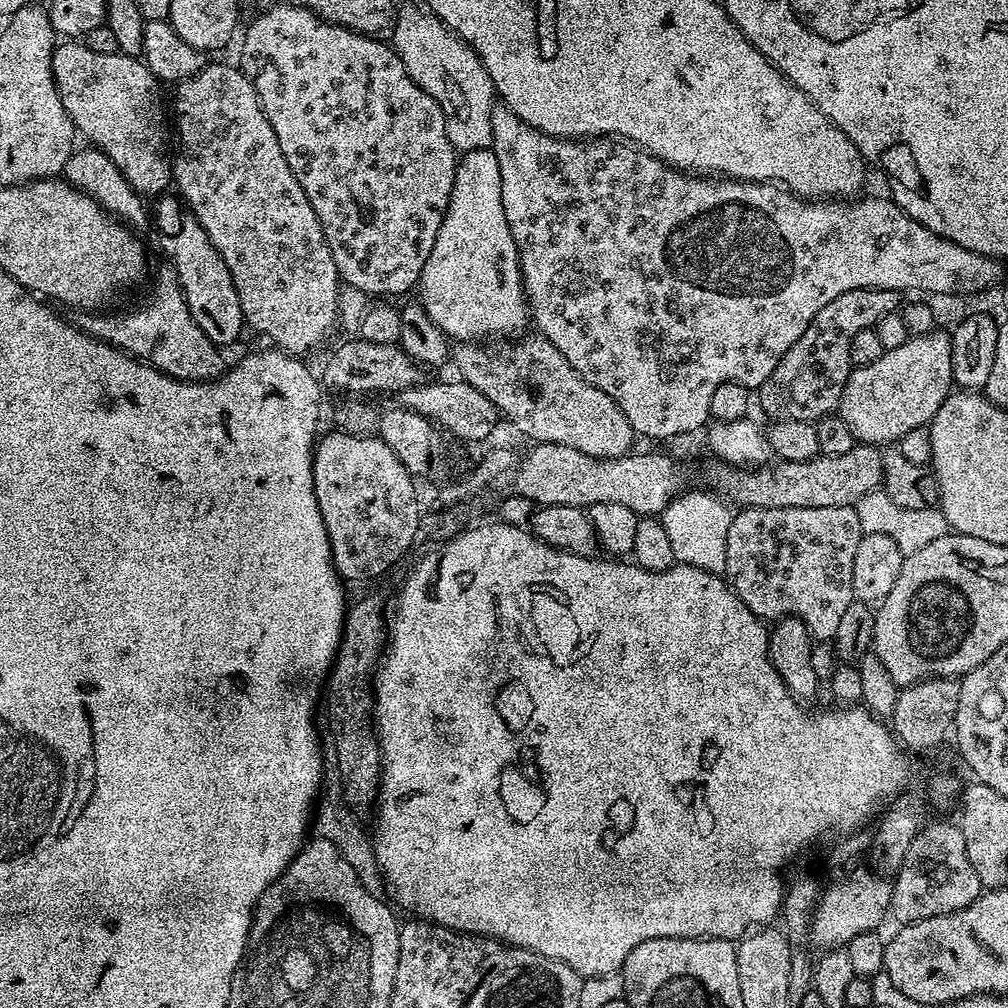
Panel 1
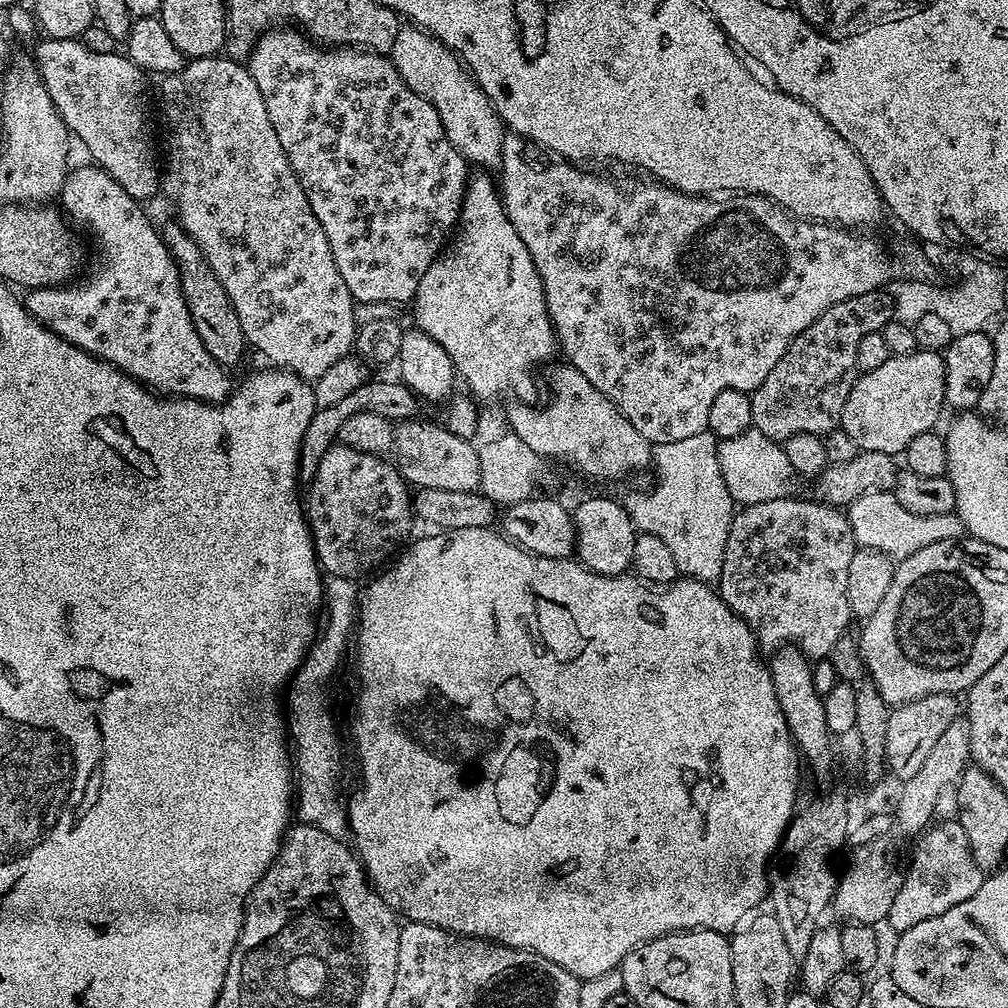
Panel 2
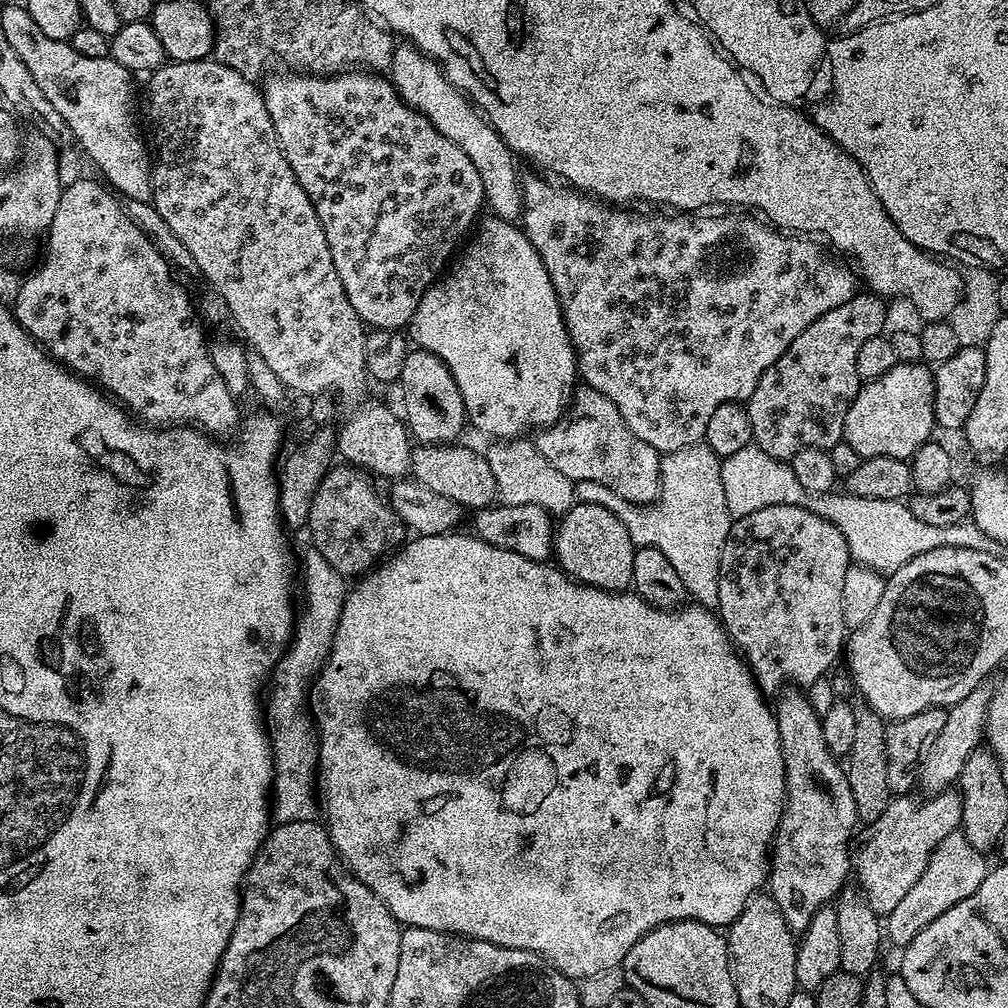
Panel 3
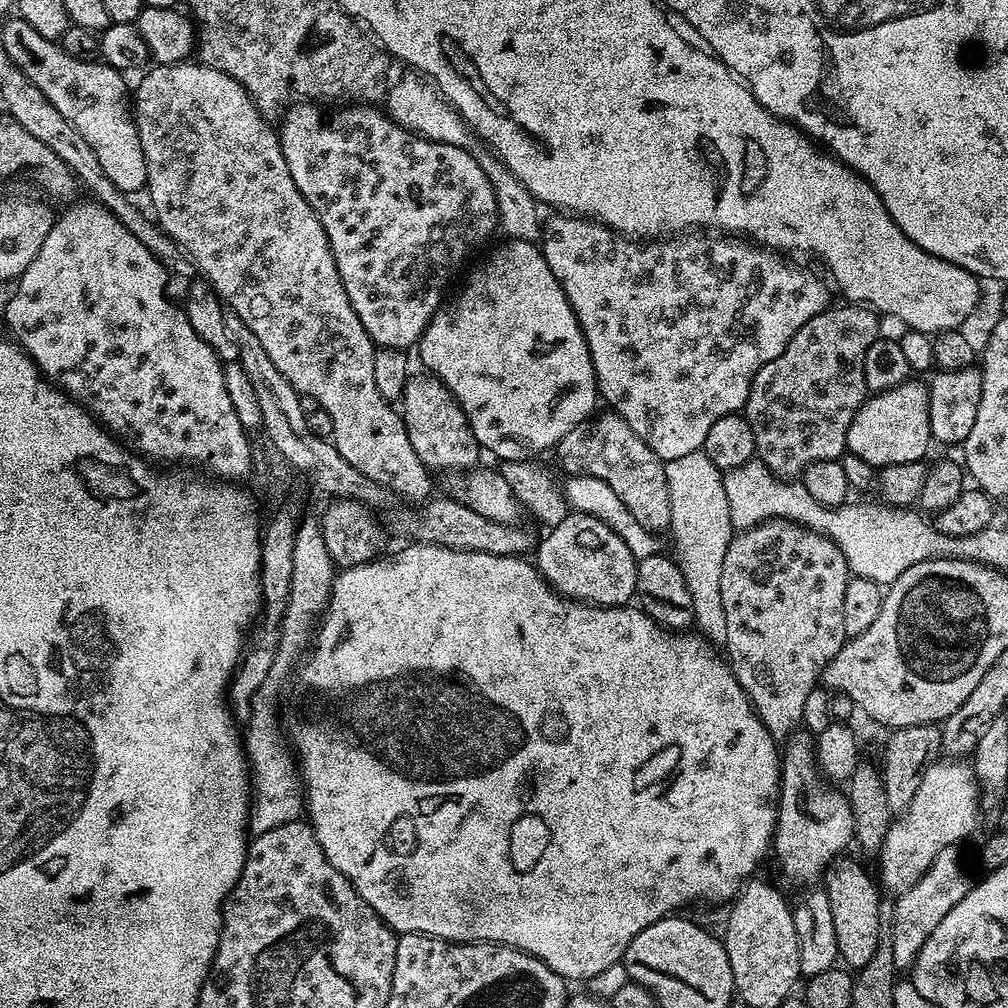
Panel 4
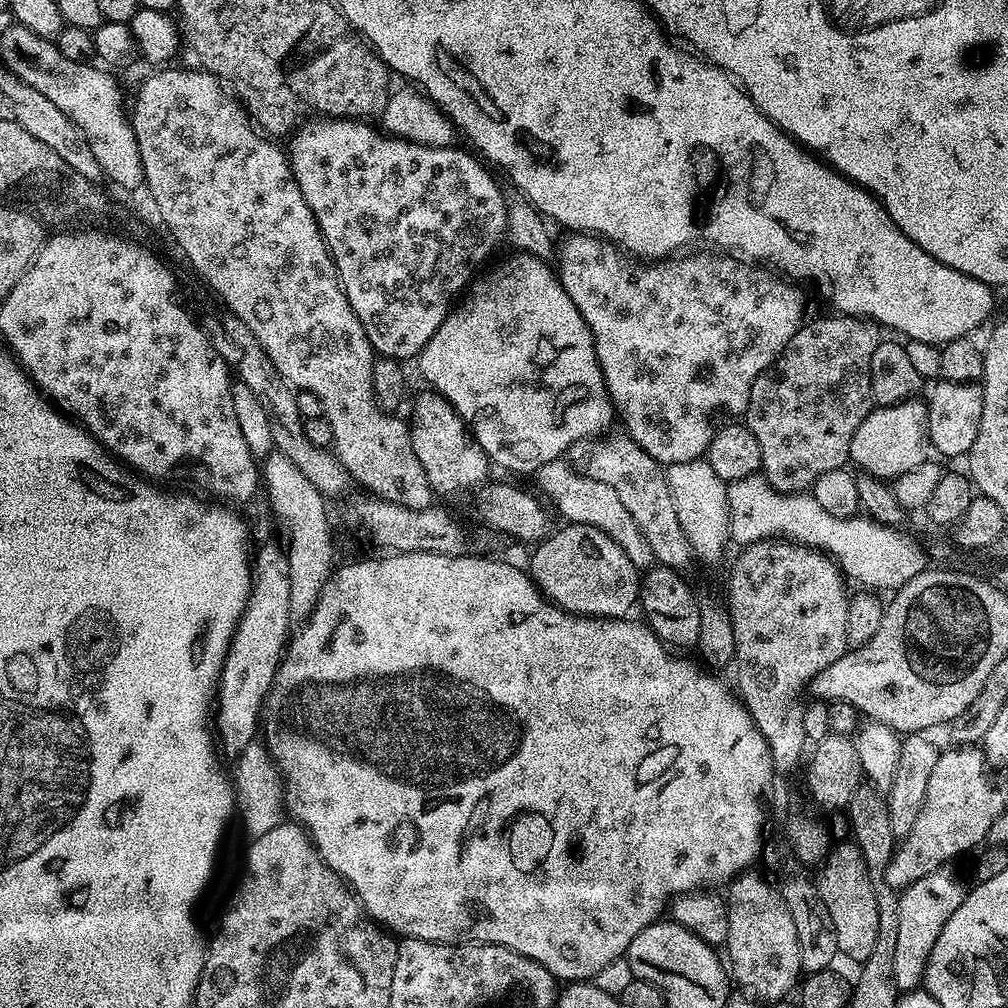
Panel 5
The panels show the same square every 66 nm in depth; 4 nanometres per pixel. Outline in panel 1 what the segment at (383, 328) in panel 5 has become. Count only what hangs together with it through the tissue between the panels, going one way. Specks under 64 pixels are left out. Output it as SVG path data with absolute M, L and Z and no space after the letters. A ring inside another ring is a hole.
M276 4L256 16L248 24L244 32L244 41L240 44L240 61L238 67L254 86L260 99L262 110L274 126L274 134L278 134L278 146L282 146L282 155L290 162L290 170L294 170L294 178L298 178L298 186L310 198L310 206L314 206L314 214L318 214L318 222L322 226L322 234L330 246L330 254L334 258L334 266L338 270L341 281L360 292L369 292L372 298L392 298L400 296L417 287L422 274L422 266L426 266L426 258L430 258L430 250L434 250L434 238L438 238L438 230L442 226L442 218L448 209L450 194L454 186L456 161L458 153L453 148L446 134L446 118L442 114L442 106L410 78L406 66L402 66L402 58L398 58L396 49L391 43L374 40L361 32L352 32L340 24L331 24L323 20L306 7L291 8L288 4Z

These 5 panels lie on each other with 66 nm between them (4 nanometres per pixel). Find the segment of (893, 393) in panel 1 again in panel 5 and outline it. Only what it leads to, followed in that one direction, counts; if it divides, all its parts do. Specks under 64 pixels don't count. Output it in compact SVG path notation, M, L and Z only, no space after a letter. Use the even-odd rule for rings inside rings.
M913 398L900 404L873 407L862 426L854 430L848 459L853 465L857 464L860 472L868 472L885 482L895 481L896 477L906 474L906 470L914 470L914 466L922 466L922 462L930 459L927 403Z

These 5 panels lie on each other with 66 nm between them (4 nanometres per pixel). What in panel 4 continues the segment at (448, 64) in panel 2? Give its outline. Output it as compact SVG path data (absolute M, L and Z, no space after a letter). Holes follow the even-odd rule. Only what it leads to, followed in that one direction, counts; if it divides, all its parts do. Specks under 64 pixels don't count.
M419 74L408 75L412 76L402 77L400 84L393 83L388 90L386 111L392 117L393 122L406 130L425 136L428 140L439 144L458 146L469 152L478 162L478 166L482 166L482 170L494 190L500 214L499 231L505 232L503 234L505 237L514 240L539 241L542 236L542 216L540 220L542 208L536 197L530 194L530 190L526 190L524 183L505 166L504 161L475 132L469 129L462 117L454 111L452 105L437 90L435 84Z

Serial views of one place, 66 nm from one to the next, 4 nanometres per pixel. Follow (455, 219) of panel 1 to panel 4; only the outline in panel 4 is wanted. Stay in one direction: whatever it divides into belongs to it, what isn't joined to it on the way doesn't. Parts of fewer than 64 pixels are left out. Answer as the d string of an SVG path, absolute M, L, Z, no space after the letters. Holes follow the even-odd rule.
M511 238L503 241L505 244L501 248L496 248L472 273L467 273L468 281L464 284L464 289L457 294L456 300L449 299L432 315L432 321L426 326L426 330L420 335L418 351L420 360L425 364L427 371L433 376L437 376L450 391L454 394L456 401L462 406L466 414L470 431L479 445L493 452L500 462L513 460L531 461L539 457L539 452L555 449L557 444L566 438L566 434L577 431L584 423L591 421L597 415L598 407L602 397L600 389L596 384L594 374L594 362L590 358L590 346L584 337L582 326L558 282L554 278L554 270L546 262L543 251L531 240L514 240Z

